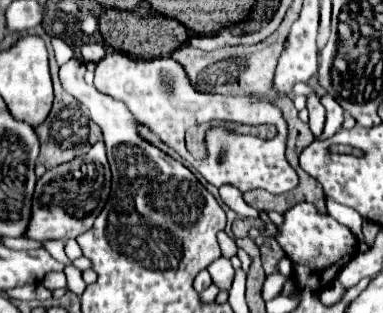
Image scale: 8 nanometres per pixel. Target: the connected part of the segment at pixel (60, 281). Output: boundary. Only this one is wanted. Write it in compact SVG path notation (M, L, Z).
M63 271L48 273L42 281L42 284L50 291L57 288L63 288L67 285L67 279Z

